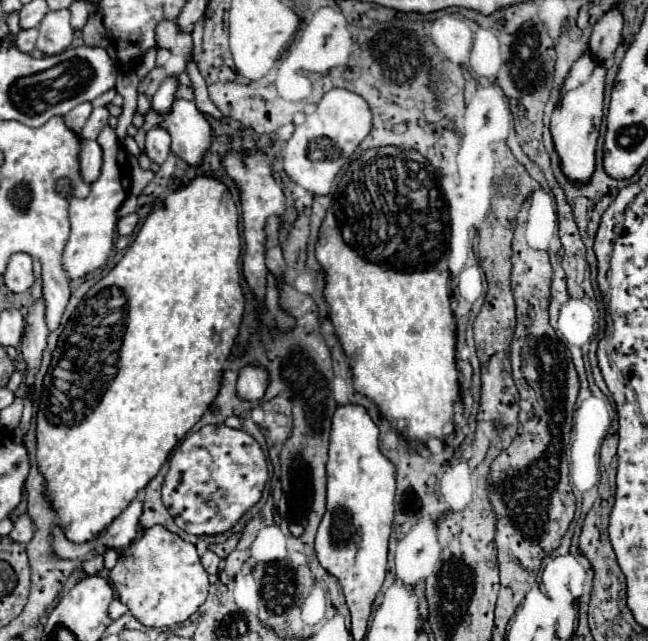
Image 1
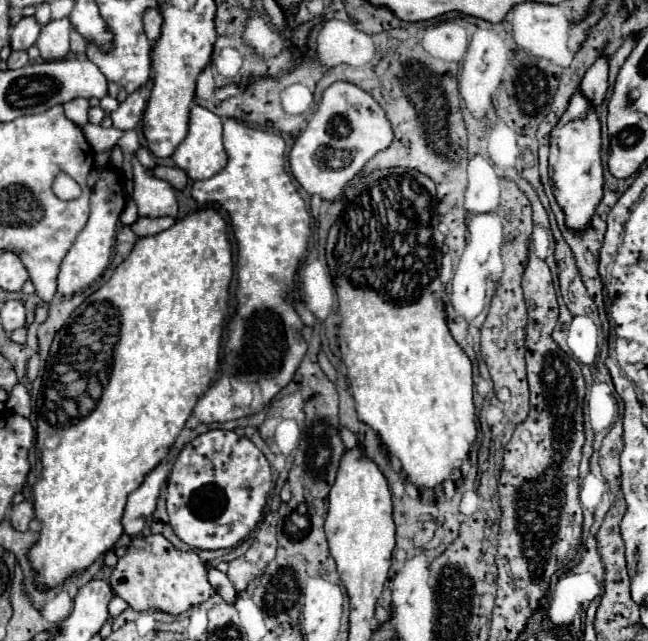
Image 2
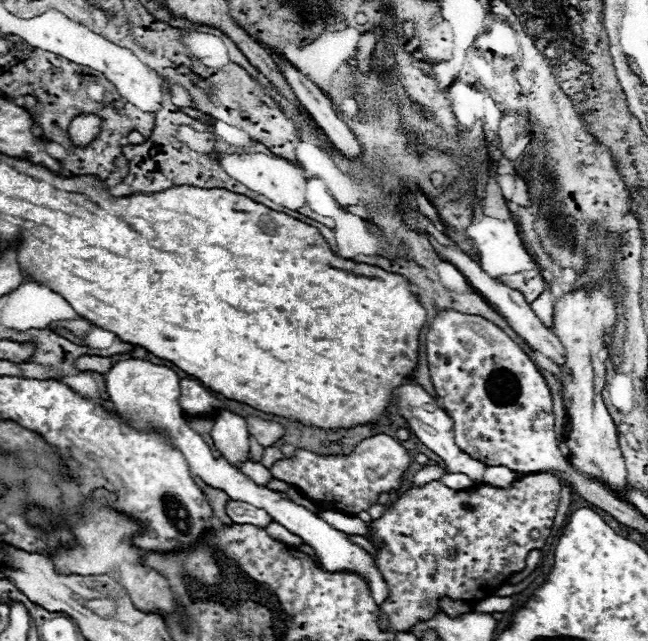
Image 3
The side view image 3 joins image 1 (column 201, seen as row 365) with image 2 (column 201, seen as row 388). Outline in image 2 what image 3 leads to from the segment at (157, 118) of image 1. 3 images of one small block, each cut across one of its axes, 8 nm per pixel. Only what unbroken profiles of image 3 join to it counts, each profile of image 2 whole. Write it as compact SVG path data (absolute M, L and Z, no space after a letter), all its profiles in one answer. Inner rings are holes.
M194 104L190 112L190 130L186 140L178 146L178 156L172 156L174 164L182 168L192 180L206 180L218 174L226 166L226 150L222 144L222 118L210 110Z

